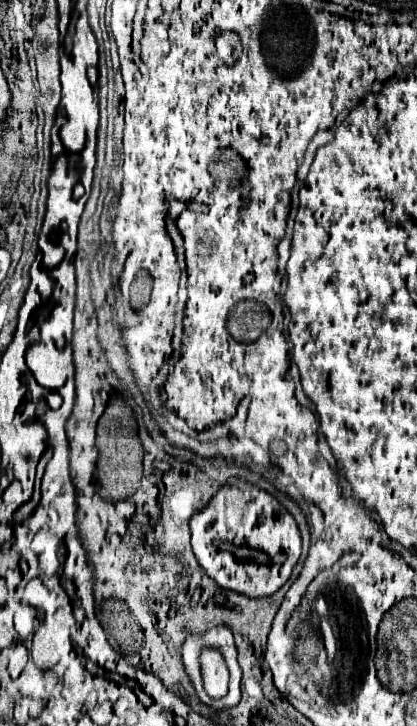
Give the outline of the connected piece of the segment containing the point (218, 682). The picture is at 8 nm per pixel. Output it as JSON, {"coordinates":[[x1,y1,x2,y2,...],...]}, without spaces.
{"coordinates":[[202,651,200,655,202,673,204,673,204,685,208,695,222,697,228,689,228,669,222,661,222,657,214,651]]}

